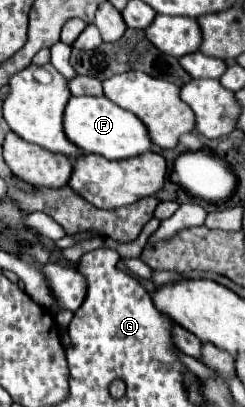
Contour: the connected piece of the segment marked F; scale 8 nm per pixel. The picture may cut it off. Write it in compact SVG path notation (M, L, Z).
M71 97L65 107L65 135L85 153L97 153L107 159L131 159L153 149L151 137L141 119L121 109L107 97Z

